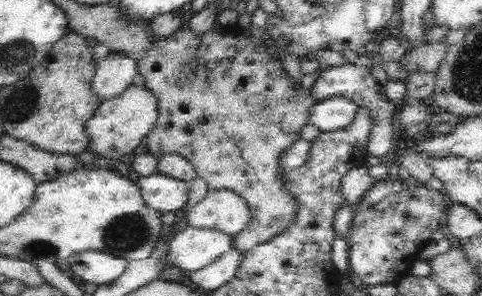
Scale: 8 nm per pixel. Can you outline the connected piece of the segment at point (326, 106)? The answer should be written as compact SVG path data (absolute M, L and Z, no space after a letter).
M345 97L323 99L313 106L309 123L317 126L321 133L332 133L352 123L357 107L357 104Z

